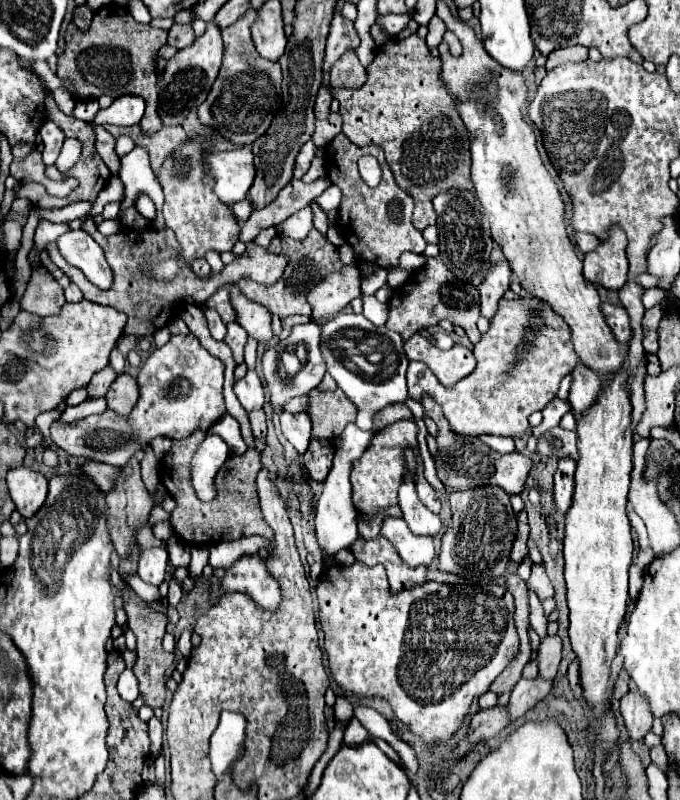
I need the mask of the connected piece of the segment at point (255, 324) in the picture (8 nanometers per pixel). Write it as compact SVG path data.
M232 282L228 286L230 286L230 302L232 302L232 308L236 312L238 324L256 342L272 342L274 340L272 314L264 306L248 300L238 284Z

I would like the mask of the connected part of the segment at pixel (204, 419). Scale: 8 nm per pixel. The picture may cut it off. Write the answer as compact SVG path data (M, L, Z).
M172 336L168 344L154 350L138 374L140 398L130 416L118 416L106 410L96 416L72 424L54 422L50 426L50 436L72 456L106 462L114 466L124 466L144 444L150 444L156 436L166 436L172 440L186 438L196 430L208 432L218 418L226 414L224 398L224 364L204 350L196 336Z

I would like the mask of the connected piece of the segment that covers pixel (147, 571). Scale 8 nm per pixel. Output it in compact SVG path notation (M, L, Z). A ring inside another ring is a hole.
M144 548L138 560L138 576L154 586L160 586L166 580L168 552L164 548Z

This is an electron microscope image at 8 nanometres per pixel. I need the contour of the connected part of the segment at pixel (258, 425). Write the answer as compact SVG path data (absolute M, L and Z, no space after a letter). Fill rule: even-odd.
M254 410L248 416L250 416L250 424L252 424L254 436L258 440L266 442L266 418L264 418L264 410Z

